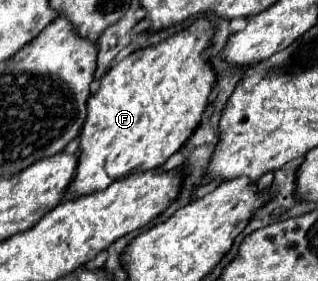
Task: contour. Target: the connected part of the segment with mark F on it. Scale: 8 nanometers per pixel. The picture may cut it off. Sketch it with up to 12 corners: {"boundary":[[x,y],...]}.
{"boundary":[[200,16],[88,98],[70,196],[158,168],[216,82]]}

